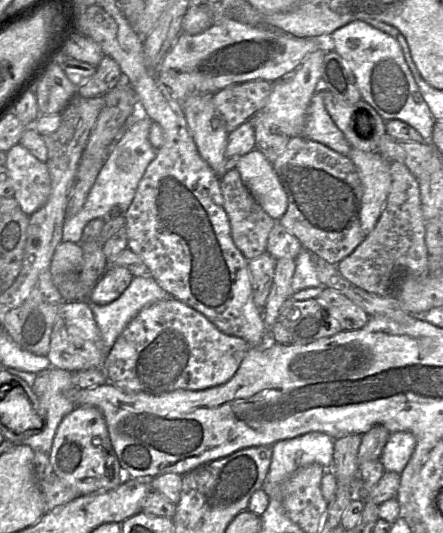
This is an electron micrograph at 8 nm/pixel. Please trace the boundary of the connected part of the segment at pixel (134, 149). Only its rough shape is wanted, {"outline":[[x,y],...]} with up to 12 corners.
{"outline":[[153,121],[131,126],[113,147],[62,242],[86,225],[126,213],[157,149]]}

